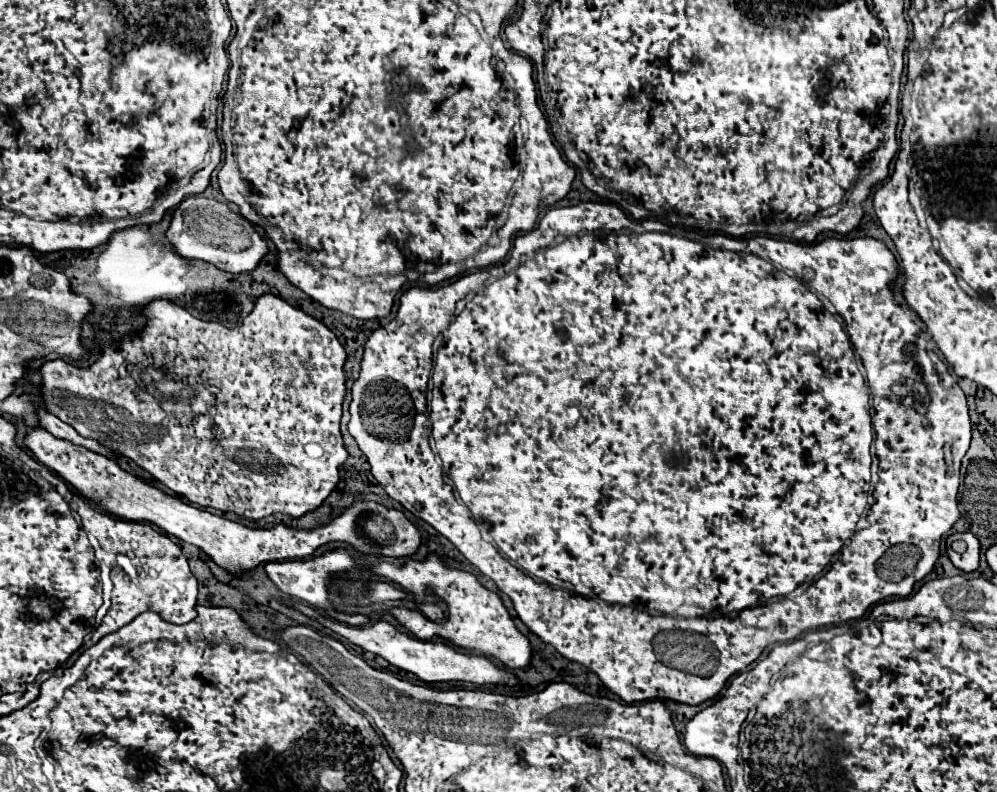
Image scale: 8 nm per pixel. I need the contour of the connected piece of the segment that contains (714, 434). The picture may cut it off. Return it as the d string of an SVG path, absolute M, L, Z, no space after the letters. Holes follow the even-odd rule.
M590 201L590 203L578 203L578 205L572 205L572 207L554 207L554 209L550 209L550 211L548 211L548 213L546 213L546 215L544 215L544 217L542 217L542 219L540 219L540 223L538 223L538 227L536 227L536 229L532 229L532 231L530 231L530 233L525 233L525 234L523 234L523 235L520 235L520 236L519 236L519 237L517 237L517 239L516 239L516 241L514 241L514 248L513 248L513 249L512 249L512 253L510 253L510 258L509 258L509 260L508 260L508 261L506 261L506 263L499 263L499 264L497 264L497 265L495 265L495 266L493 266L493 267L492 267L492 268L490 268L490 269L488 269L488 270L483 270L483 269L480 269L480 270L477 270L477 271L476 271L476 275L475 275L475 276L474 276L474 281L462 281L462 277L460 277L460 279L456 279L456 281L454 281L454 283L448 283L448 285L442 285L442 287L420 287L420 285L412 285L412 287L410 287L410 289L406 289L406 291L404 291L404 293L402 293L402 297L400 297L400 307L398 307L398 313L396 313L396 317L394 317L394 319L392 319L392 321L390 321L390 323L388 323L388 325L384 325L384 327L378 327L378 329L376 329L376 331L374 331L374 333L372 333L372 335L370 335L370 337L368 337L368 341L366 341L366 347L364 347L364 357L362 357L362 363L360 363L360 375L358 375L358 379L356 379L356 381L354 381L354 385L352 385L352 403L350 403L350 415L352 415L352 419L350 419L350 425L348 425L348 431L350 431L350 435L352 435L352 437L354 437L354 439L356 439L356 443L358 443L358 447L360 447L360 449L362 449L362 453L364 453L364 455L366 455L366 457L368 457L368 463L370 463L370 471L372 471L372 475L374 475L374 477L376 477L376 481L378 481L378 483L380 483L380 485L382 485L382 487L384 487L384 491L386 491L386 493L388 493L388 495L390 495L390 497L392 497L392 499L394 499L394 501L398 501L398 503L400 503L400 505L402 505L402 507L404 507L404 509L406 509L406 511L410 511L410 513L412 513L412 515L416 515L416 517L420 517L420 519L422 519L422 521L426 521L426 523L428 523L428 525L432 525L432 527L434 527L434 529L436 529L436 531L438 531L438 533L442 533L442 535L444 535L444 537L446 537L446 539L450 539L450 541L452 541L452 543L454 543L454 547L456 547L456 549L458 549L458 551L460 551L460 553L462 553L462 555L464 555L464 557L466 557L466 559L468 559L468 561L470 561L470 563L472 563L472 565L474 565L474 567L478 567L478 569L480 569L480 571L482 571L482 573L484 573L484 575L486 575L486 577L490 577L490 579L492 579L492 581L494 581L494 583L496 583L496 587L498 587L498 589L500 589L500 591L502 591L502 593L506 593L506 595L508 595L508 597L510 597L510 599L512 599L512 603L514 603L514 609L516 609L516 613L518 613L518 617L520 617L520 619L522 619L522 621L524 621L524 623L526 623L526 625L528 625L528 627L530 627L530 631L532 631L532 633L536 633L536 635L538 635L538 637L540 637L540 639L542 639L542 641L546 641L546 643L550 643L550 645L552 645L552 647L554 647L554 649L556 649L556 651L558 651L558 653L560 653L560 655L564 655L564 657L566 657L566 659L570 659L570 661L576 661L576 663L582 663L582 665L584 665L584 667L588 667L588 669L590 669L590 671L594 671L594 673L596 673L596 675L598 675L598 677L600 677L600 679L602 679L602 683L604 683L604 685L606 685L606 687L608 687L608 689L610 689L610 691L612 691L612 693L616 693L616 695L618 695L618 697L620 697L620 699L622 699L622 701L626 701L626 703L636 703L636 701L648 701L648 699L672 699L672 701L680 701L680 703L688 703L688 705L700 705L700 703L704 703L704 701L708 701L708 699L714 699L714 697L716 697L716 695L718 695L718 693L720 693L720 689L722 689L722 687L724 687L724 683L726 683L726 681L728 681L728 677L732 677L732 675L736 675L736 673L742 673L742 671L744 671L744 669L746 669L746 667L748 667L748 665L750 665L750 663L754 663L754 661L756 661L756 659L758 659L758 657L760 657L760 655L762 655L762 651L764 651L764 649L766 649L766 647L768 647L768 645L772 645L772 643L784 643L784 641L794 641L794 639L796 639L796 637L800 637L800 635L802 635L802 633L806 633L806 631L812 631L812 629L822 629L822 627L828 627L828 625L838 625L838 623L844 623L844 621L850 621L850 619L860 619L860 617L862 617L862 615L864 615L864 613L866 613L866 611L868 611L868 607L872 607L872 605L874 605L874 603L878 603L878 601L882 601L882 599L888 599L888 597L908 597L908 595L910 595L910 593L912 593L912 589L914 589L914 585L916 585L916 583L918 583L918 581L922 581L922 579L924 579L924 577L926 577L926 575L928 575L928 573L930 573L930 571L932 571L932 567L934 567L934 563L936 563L936 559L938 559L938 555L940 555L940 539L942 539L942 535L944 535L944 533L946 533L946 531L950 531L950 527L952 527L952 525L954 525L954 523L956 523L956 521L958 521L958 517L960 517L960 511L958 511L958 495L956 495L956 491L958 491L958 483L960 483L960 461L962 461L962 457L964 457L964 453L966 453L966 451L968 451L968 445L970 445L970 417L968 417L968 405L966 405L966 395L964 395L964 393L962 393L962 389L960 389L960 387L958 387L958 383L956 383L956 381L954 381L954 379L952 379L952 375L950 375L950 373L948 373L948 365L946 365L946 363L944 363L944 361L942 361L942 359L940 359L940 357L938 357L938 355L936 355L936 353L934 353L934 345L932 345L932 341L930 341L930 343L928 343L928 339L922 339L922 335L924 335L924 323L922 323L922 321L920 321L920 319L918 319L918 317L914 317L914 315L912 315L912 313L910 313L910 311L908 311L908 309L904 309L904 307L900 307L900 305L898 305L898 303L896 303L896 299L894 299L894 295L892 295L892 283L894 283L894 279L896 279L896 269L898 269L898 263L896 263L896 259L894 259L894 255L892 255L892 253L890 253L890 249L888 249L888 247L886 247L886 245L884 245L884 243L882 243L882 241L878 241L878 239L872 239L872 237L860 237L860 239L844 239L844 237L840 237L840 239L836 239L836 237L830 237L830 239L824 239L824 241L820 241L820 243L802 243L802 245L800 245L800 243L796 243L796 241L778 241L778 239L770 239L770 237L750 237L750 239L734 239L734 237L726 237L726 235L712 235L712 237L706 237L706 239L700 239L700 241L690 241L690 239L686 239L686 237L676 237L676 235L670 235L670 232L671 232L671 225L656 225L656 224L655 224L655 225L654 225L654 223L653 223L653 222L657 222L657 221L656 221L656 220L651 220L651 219L646 219L646 220L643 220L643 221L642 221L642 227L643 227L643 229L644 229L644 231L638 231L638 229L636 229L636 227L638 227L638 221L633 221L633 220L632 220L632 219L630 219L630 218L629 218L629 217L628 217L628 216L627 216L627 215L626 215L626 213L625 213L625 212L624 212L624 211L623 211L623 210L622 210L622 209L620 209L620 207L616 207L616 205L612 205L612 203L604 203L604 201ZM772 263L776 263L776 265L782 265L782 267L784 267L784 269L788 269L788 271L792 271L792 273L794 273L794 275L796 275L796 277L798 277L798 279L794 279L794 277L790 277L790 275L788 275L788 273L784 273L784 271L782 271L782 269L776 269L776 265L772 265ZM806 285L808 285L808 287L810 287L810 289L812 289L812 291L814 291L814 293L820 293L820 295L822 295L822 297L826 297L826 299L828 299L828 301L830 301L830 303L832 303L832 305L834 305L834 309L836 309L836 311L838 311L838 315L840 315L840 317L842 317L842 319L844 319L844 323L846 323L846 331L845 331L845 329L844 329L844 327L843 327L843 325L842 325L842 322L840 322L840 321L838 321L838 319L836 319L836 317L834 317L834 315L832 315L832 313L830 313L830 311L828 311L828 309L826 309L826 307L824 307L824 303L822 303L822 301L820 301L820 299L818 299L818 295L814 295L814 293L810 293L810 289L809 289L809 288L808 288L808 287L807 287L807 286L806 286ZM435 452L437 452L437 454L438 454L438 456L439 456L439 457L440 457L440 459L441 459L441 461L442 461L442 467L441 467L441 466L440 466L440 464L439 464L439 463L438 463L438 462L437 462L437 461L436 461L436 454L435 454ZM442 472L443 472L443 476L447 476L447 477L448 477L448 478L449 478L449 479L450 479L450 481L451 481L451 484L447 484L447 483L444 483L444 479L442 479ZM870 482L878 482L878 485L876 485L876 489L874 489L874 505L872 505L872 507L870 507L870 511L868 511L868 523L870 523L870 525L868 525L868 527L866 527L866 529L862 529L862 531L856 531L856 533L854 533L854 529L856 529L856 523L858 523L858 519L860 519L860 515L862 515L862 513L863 513L863 512L864 512L864 510L865 510L865 508L866 508L866 505L867 505L867 491L868 491L868 489L867 489L867 487L870 487ZM470 511L472 511L472 515L474 515L474 519L476 519L476 521L478 521L478 523L480 523L480 525L484 525L484 527L488 527L488 533L490 533L490 535L492 535L492 539L494 539L494 543L496 543L496 547L498 547L498 549L500 549L500 553L502 553L502 555L504 555L504 557L508 557L508 559L510 559L510 561L512 561L512 563L516 563L516 565L518 565L518 567L520 567L520 569L522 569L522 571L520 571L520 569L516 569L516 567L514 567L514 565L512 565L512 563L510 563L510 561L508 561L508 559L504 559L504 557L502 557L502 555L500 555L500 553L498 553L498 549L496 549L496 547L494 547L494 545L490 545L490 543L488 543L488 541L484 541L484 539L482 539L482 535L480 535L480 529L478 529L478 525L476 525L476 523L474 523L474 519L472 519L472 515L470 515ZM838 551L840 551L840 559L838 559L838 561L834 561L834 563L832 563L832 567L830 567L830 569L828 569L828 571L826 571L826 573L824 573L824 575L822 575L822 577L820 577L820 579L818 579L818 581L816 581L816 583L814 583L814 585L810 585L810 587L808 587L808 589L806 589L806 591L802 591L802 593L792 593L792 591L794 591L794 589L796 589L796 587L800 587L800 585L802 585L802 583L808 583L808 581L812 581L812 579L814 579L814 577L816 577L816 575L818 575L818 573L820 573L820 571L822 571L822 569L824 569L824 567L826 567L826 565L828 565L828 563L830 563L830 561L832 561L832 559L834 559L834 555L836 555L836 553L838 553ZM586 597L598 597L598 599L602 599L602 601L606 601L606 603L620 603L620 605L604 605L604 603L598 603L598 601L594 601L594 599L586 599ZM634 603L638 603L638 605L640 605L640 607L644 607L644 609L648 609L648 611L662 611L662 613L666 613L666 615L650 615L650 613L646 613L646 611L638 611L638 609L632 609L632 607L624 607L624 605L634 605ZM732 611L740 611L740 613L738 613L738 615L736 615L736 617L722 617L722 615L728 615L728 613L732 613Z

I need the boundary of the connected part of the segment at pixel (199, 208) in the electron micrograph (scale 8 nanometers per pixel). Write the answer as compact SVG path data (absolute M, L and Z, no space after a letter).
M188 197L184 199L172 219L172 225L166 233L174 249L188 259L200 259L216 265L228 273L248 273L258 267L262 257L268 253L268 243L254 229L254 225L244 219L240 213L230 209L226 203L206 197Z

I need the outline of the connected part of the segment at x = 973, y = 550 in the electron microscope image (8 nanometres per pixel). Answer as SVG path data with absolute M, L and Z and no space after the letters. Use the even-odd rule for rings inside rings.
M954 533L954 535L948 537L946 543L948 543L948 557L950 557L950 561L952 561L958 569L962 569L962 571L966 571L966 573L978 569L978 565L980 565L980 541L978 541L976 535L972 535L972 533ZM956 539L966 541L968 549L966 549L964 553L956 553L956 551L950 547L952 541L956 541Z

